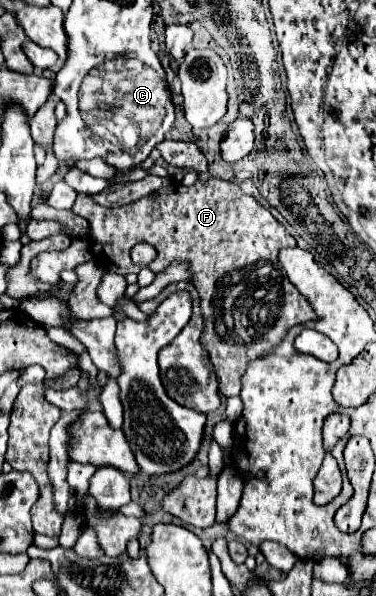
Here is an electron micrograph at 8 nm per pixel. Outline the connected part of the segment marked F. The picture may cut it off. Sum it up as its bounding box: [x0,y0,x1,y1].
[72,174,317,398]

